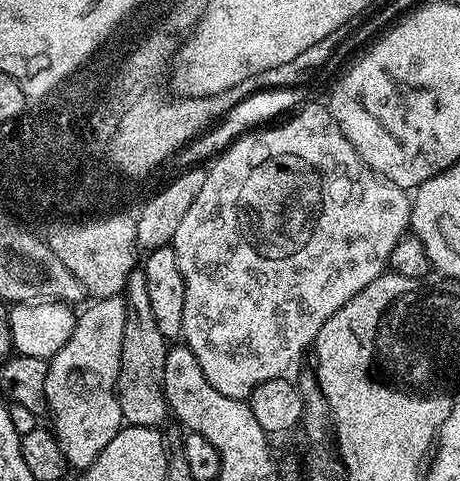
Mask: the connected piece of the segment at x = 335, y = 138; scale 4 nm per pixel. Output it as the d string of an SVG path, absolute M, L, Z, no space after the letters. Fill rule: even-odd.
M302 106L296 113L290 114L285 119L290 118L286 123L281 121L276 125L254 129L242 135L214 158L205 171L203 189L199 197L195 197L191 209L187 209L187 214L183 216L183 221L171 244L175 249L175 257L179 261L179 273L183 273L185 286L183 329L181 330L184 346L189 347L191 353L195 353L199 361L199 369L203 369L203 377L207 377L207 381L215 385L215 389L219 389L223 397L248 400L250 393L259 385L263 385L263 381L282 378L288 372L285 370L304 351L306 354L312 348L315 337L319 329L323 329L327 317L331 317L331 313L347 305L347 301L351 301L355 293L367 289L367 285L371 285L375 277L386 274L388 267L385 266L388 265L397 242L404 237L405 231L407 235L410 230L410 192L406 188L387 181L361 160L359 153L355 153L351 141L343 137L343 129L339 129L328 106L309 106Z

